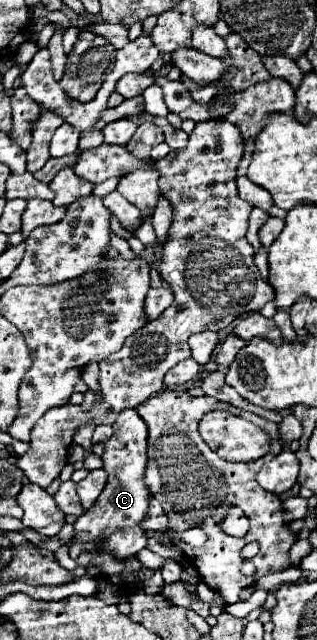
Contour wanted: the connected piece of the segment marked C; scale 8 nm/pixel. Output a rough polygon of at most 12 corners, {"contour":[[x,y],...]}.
{"contour":[[122,411],[104,445],[108,483],[74,523],[98,541],[148,515],[148,427]]}

